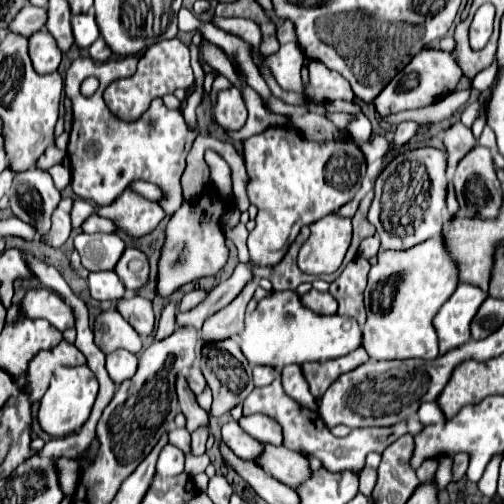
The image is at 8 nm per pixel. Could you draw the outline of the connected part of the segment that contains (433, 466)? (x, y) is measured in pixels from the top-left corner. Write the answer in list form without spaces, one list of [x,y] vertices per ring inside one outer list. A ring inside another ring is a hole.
[[[429,458],[429,460],[421,462],[421,466],[417,468],[417,478],[419,480],[427,480],[427,478],[435,476],[435,472],[437,472],[437,460]]]

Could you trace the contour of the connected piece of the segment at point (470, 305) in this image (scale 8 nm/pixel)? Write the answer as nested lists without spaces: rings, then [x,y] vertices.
[[[459,284],[453,296],[441,306],[433,324],[439,334],[439,352],[445,354],[453,348],[459,348],[471,338],[469,324],[477,314],[481,302],[485,302],[489,294],[485,294],[479,286]]]

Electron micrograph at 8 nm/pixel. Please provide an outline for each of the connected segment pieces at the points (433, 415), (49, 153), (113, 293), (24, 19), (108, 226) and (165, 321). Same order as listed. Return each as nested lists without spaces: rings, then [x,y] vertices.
[[[425,402],[419,408],[419,420],[423,424],[445,424],[447,418],[443,414],[443,410],[439,410],[437,402]]]
[[[49,146],[49,148],[45,150],[45,154],[37,160],[37,168],[39,168],[39,170],[47,170],[47,168],[51,168],[51,166],[55,166],[55,164],[61,164],[63,156],[65,156],[65,152],[61,152],[57,146]]]
[[[97,272],[89,274],[89,290],[95,300],[117,302],[117,298],[125,298],[127,290],[121,286],[121,278],[115,272]]]
[[[25,4],[25,8],[9,24],[11,32],[23,34],[23,36],[35,34],[37,30],[43,30],[43,28],[45,28],[45,8],[35,8],[31,4]]]
[[[89,216],[85,222],[83,222],[83,232],[87,234],[95,234],[95,232],[103,232],[103,234],[113,234],[113,232],[119,232],[117,226],[113,226],[113,222],[109,222],[107,218],[101,218],[101,216]]]
[[[167,302],[163,312],[161,312],[157,330],[155,330],[155,340],[167,338],[167,336],[171,336],[175,332],[175,314],[177,314],[177,304],[175,302]]]

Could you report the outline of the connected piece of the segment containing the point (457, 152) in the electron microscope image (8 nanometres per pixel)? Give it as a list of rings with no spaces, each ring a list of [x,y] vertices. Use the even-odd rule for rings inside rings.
[[[457,122],[455,126],[451,126],[445,136],[443,142],[447,146],[447,162],[449,162],[449,172],[453,172],[457,168],[457,162],[461,162],[461,158],[473,150],[473,146],[477,144],[475,136],[471,134],[469,128],[465,128],[461,122]]]

